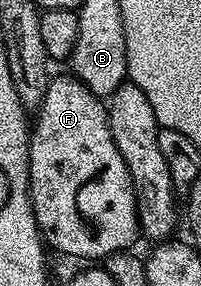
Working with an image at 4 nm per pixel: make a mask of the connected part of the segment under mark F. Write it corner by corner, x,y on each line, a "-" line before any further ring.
64,72
60,78
52,77
45,92
44,100
37,109
39,119
34,119
31,136
31,165
29,167
29,193
31,196
31,207
35,213
35,222
39,226
40,235
45,239
46,245
52,251
60,250
71,258
96,258
102,260
110,254
118,254
126,251
135,242
135,237
140,237
139,213
137,212
137,200
133,180
129,176
129,168
125,168
125,160
121,160
121,152
117,152
117,144
113,144
113,136
107,119
107,107
100,95
94,94
80,78

